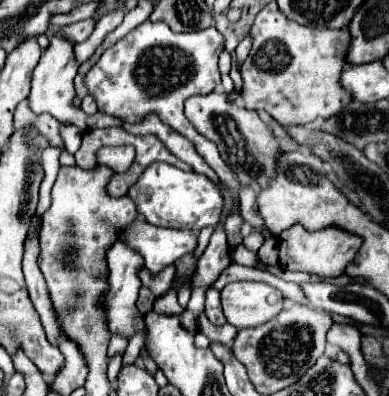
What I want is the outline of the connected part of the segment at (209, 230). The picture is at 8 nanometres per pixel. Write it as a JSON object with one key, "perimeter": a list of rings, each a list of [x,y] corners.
{"perimeter":[[[209,226],[209,227],[203,228],[200,231],[199,238],[198,238],[198,246],[194,251],[195,258],[199,258],[202,255],[202,253],[204,252],[204,250],[206,249],[209,243],[210,237],[214,232],[214,230],[215,230],[214,227]]]}

